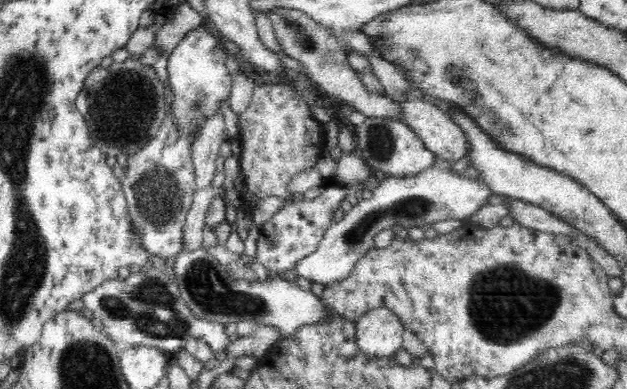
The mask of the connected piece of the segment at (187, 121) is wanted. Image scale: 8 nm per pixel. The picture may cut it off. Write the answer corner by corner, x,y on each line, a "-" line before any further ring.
206,27
190,30
171,51
170,56
168,56
166,69
168,69
168,84
172,87
172,95
174,95
172,115
174,115
174,121
178,123
178,127
182,131
198,136
203,122
209,116
220,113
218,110
219,103
222,100
228,99
229,92
231,91
231,82
233,81
233,75
228,73
226,65
224,65
228,56
229,53

